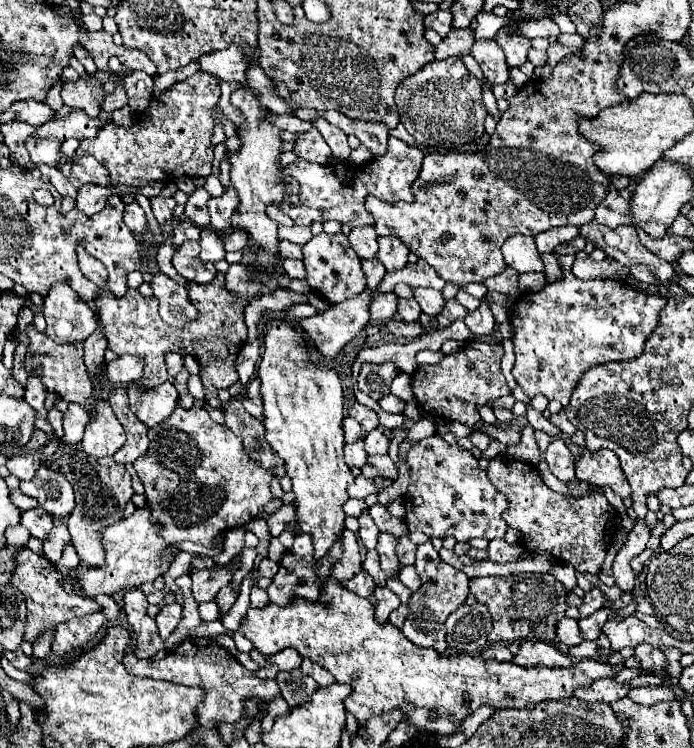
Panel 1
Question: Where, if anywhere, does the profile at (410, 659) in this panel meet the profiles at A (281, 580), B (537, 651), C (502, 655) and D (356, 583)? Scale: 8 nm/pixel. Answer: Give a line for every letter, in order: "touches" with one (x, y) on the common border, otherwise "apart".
A: touches (302, 597)
B: touches (542, 665)
C: touches (493, 659)
D: touches (357, 595)

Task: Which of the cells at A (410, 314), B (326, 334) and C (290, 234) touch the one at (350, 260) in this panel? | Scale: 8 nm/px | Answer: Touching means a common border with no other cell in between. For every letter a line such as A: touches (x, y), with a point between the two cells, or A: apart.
A: apart
B: touches (361, 291)
C: touches (308, 240)

